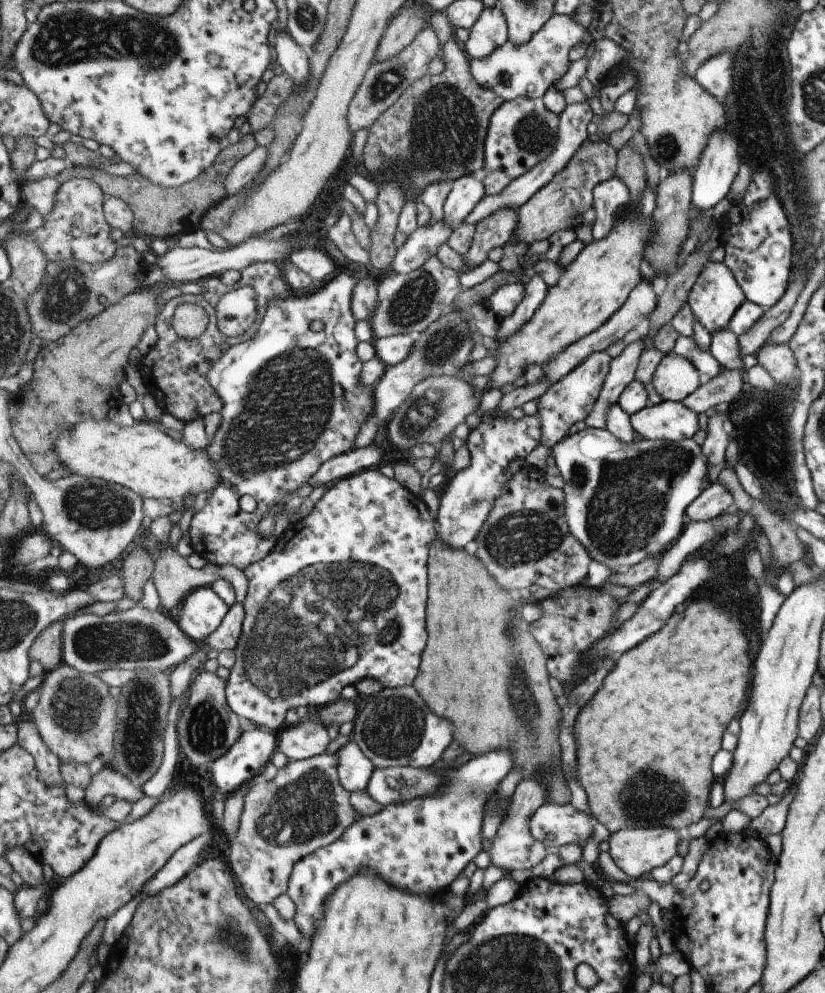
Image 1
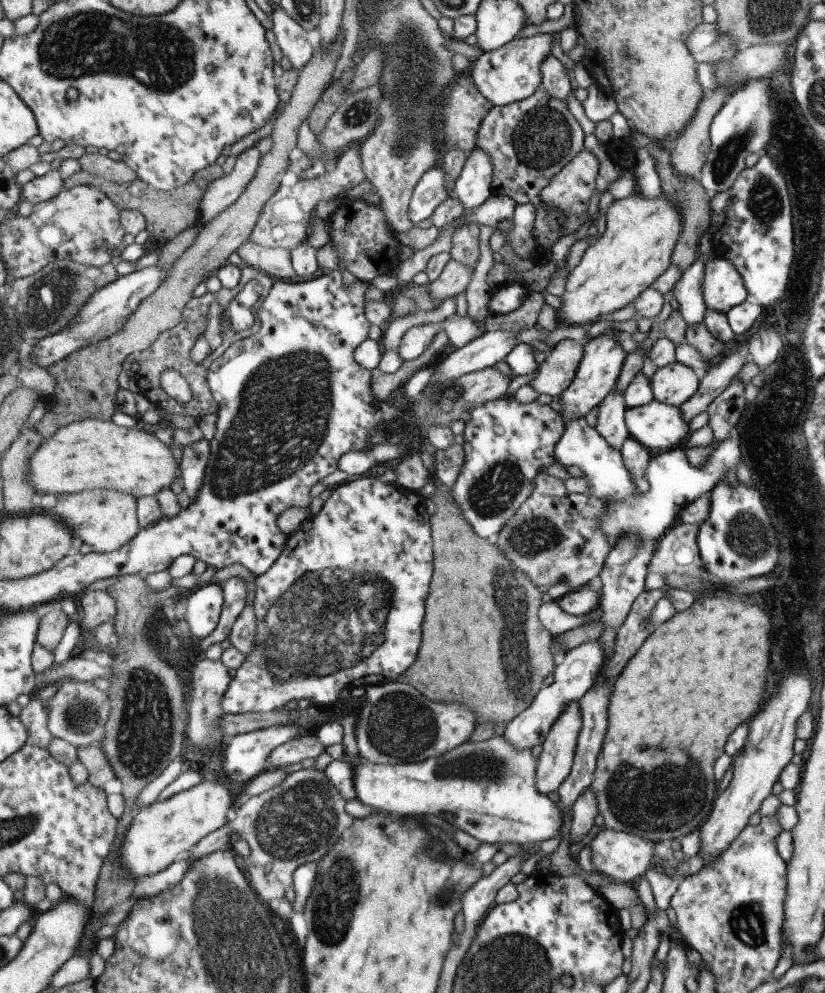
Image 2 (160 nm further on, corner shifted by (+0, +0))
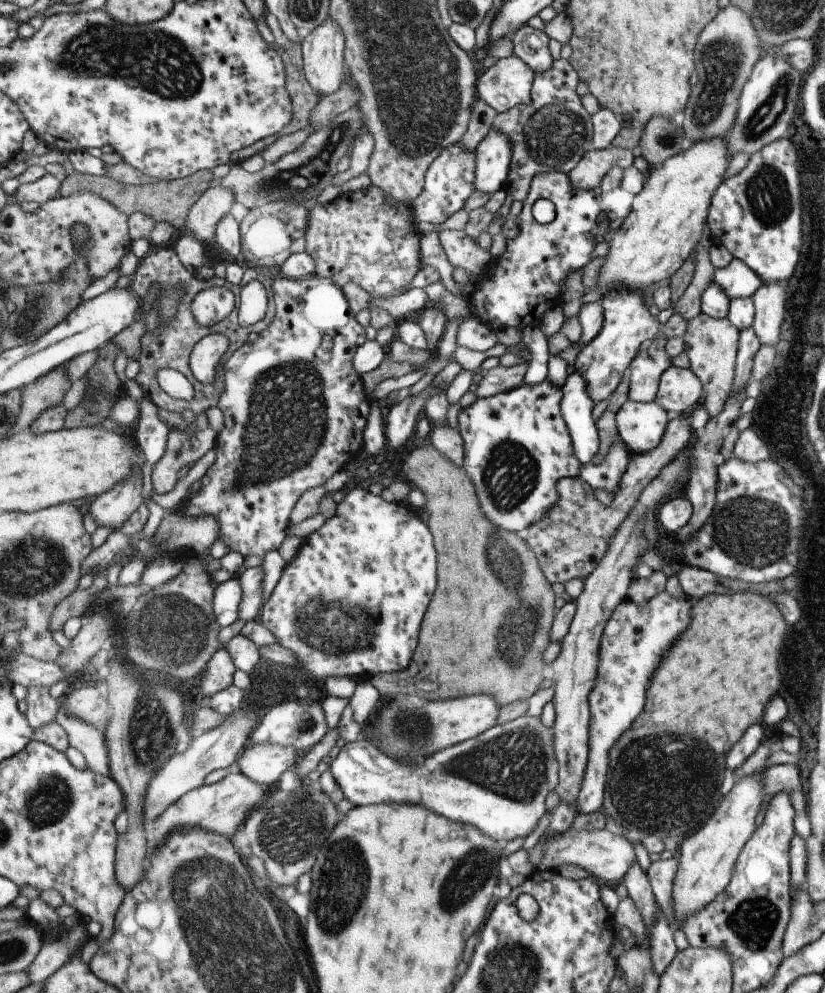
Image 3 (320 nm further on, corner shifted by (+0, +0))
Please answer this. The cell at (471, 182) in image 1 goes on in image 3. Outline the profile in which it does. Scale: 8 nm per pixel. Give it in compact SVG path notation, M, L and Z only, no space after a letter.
M491 130L476 150L476 191L492 195L505 187L512 168L513 150L509 136Z

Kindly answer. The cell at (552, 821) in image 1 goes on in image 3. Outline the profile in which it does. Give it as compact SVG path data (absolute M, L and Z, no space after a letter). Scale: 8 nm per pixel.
M523 715L512 722L496 725L484 734L460 743L459 746L443 750L425 760L421 766L413 768L403 766L398 759L383 753L367 738L359 737L354 742L341 744L340 752L332 760L329 769L333 772L337 784L341 786L345 799L355 807L383 802L423 804L429 810L435 810L437 814L443 814L451 820L475 824L498 845L503 845L515 838L525 840L548 812L545 806L547 796L551 794L551 790L556 791L560 780L553 732L554 728L547 728L541 718Z

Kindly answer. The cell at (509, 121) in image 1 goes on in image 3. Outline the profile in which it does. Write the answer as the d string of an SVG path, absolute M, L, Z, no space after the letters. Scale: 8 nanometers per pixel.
M569 60L555 61L547 72L536 74L532 88L533 100L529 104L521 104L507 112L497 114L493 122L493 130L505 132L505 136L509 136L513 150L512 168L509 170L509 179L505 182L504 189L514 200L524 202L528 199L533 180L538 175L551 172L567 174L574 170L590 151L593 151L593 120L592 115L581 104L581 98L577 94L579 80L579 74Z

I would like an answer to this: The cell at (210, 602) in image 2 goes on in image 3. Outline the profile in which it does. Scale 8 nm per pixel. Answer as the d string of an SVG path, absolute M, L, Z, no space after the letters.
M231 578L217 586L216 596L213 596L213 612L221 627L231 626L239 620L243 588L239 578Z

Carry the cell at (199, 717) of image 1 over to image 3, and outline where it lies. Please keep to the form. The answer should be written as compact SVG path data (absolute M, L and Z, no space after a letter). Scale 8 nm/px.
M221 648L213 659L209 662L205 676L201 678L199 684L198 701L211 698L213 694L217 694L233 685L237 666L231 658L231 654L226 648Z

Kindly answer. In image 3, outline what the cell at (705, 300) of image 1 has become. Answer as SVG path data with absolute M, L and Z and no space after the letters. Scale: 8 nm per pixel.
M733 258L723 268L713 268L711 282L715 282L727 296L728 300L751 297L759 286L761 280L751 272L741 260Z

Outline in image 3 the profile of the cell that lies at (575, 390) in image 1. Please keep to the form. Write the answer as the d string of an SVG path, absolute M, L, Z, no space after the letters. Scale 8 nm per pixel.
M617 290L609 292L599 300L603 310L603 321L601 330L586 346L579 352L575 365L571 368L581 372L581 378L587 380L589 396L597 403L608 398L624 378L623 374L631 366L635 352L639 350L639 344L645 338L655 337L660 324L645 306L645 294L643 292L631 292L630 290Z

